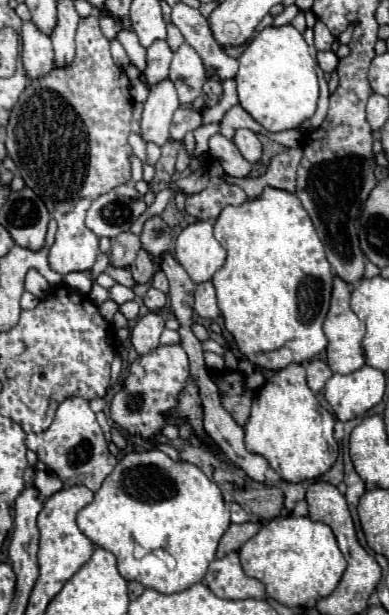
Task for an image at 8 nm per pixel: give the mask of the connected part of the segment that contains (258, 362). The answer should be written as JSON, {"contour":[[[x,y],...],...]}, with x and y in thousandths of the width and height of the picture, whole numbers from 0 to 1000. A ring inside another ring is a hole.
{"contour":[[[676,311],[666,324],[635,324],[614,337],[578,337],[553,359],[553,389],[584,408],[578,431],[548,447],[558,496],[578,519],[578,535],[599,545],[609,567],[656,597],[697,603],[733,600],[743,590],[779,590],[841,564],[830,522],[851,486],[851,431],[835,421],[830,395],[810,369],[753,314]]]}

